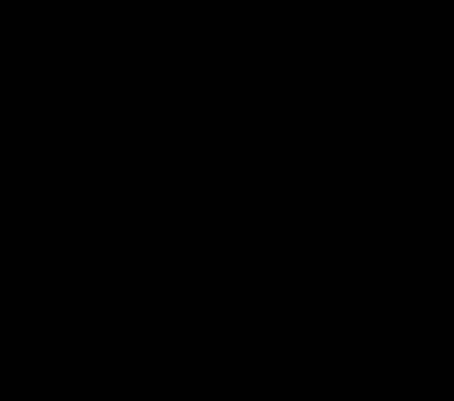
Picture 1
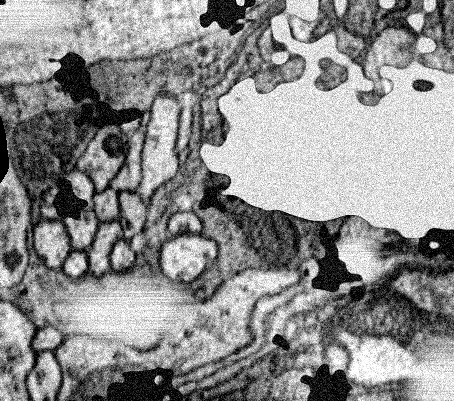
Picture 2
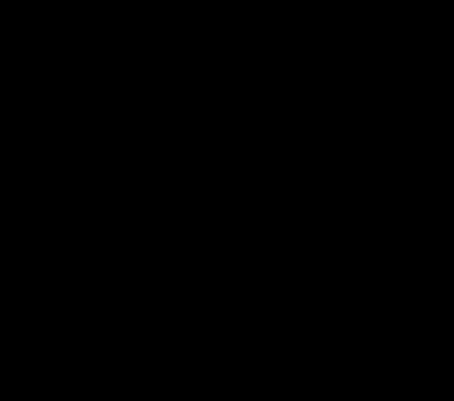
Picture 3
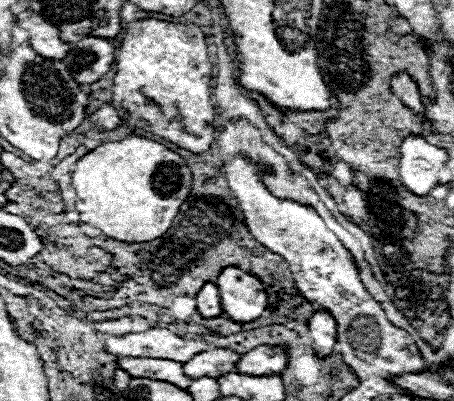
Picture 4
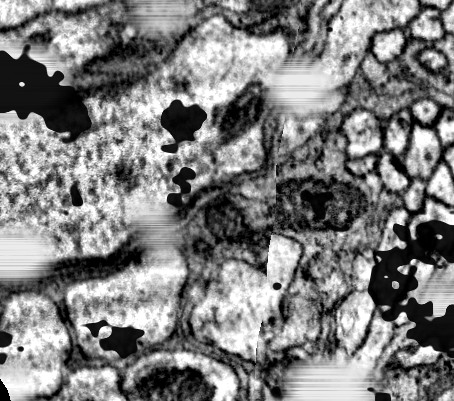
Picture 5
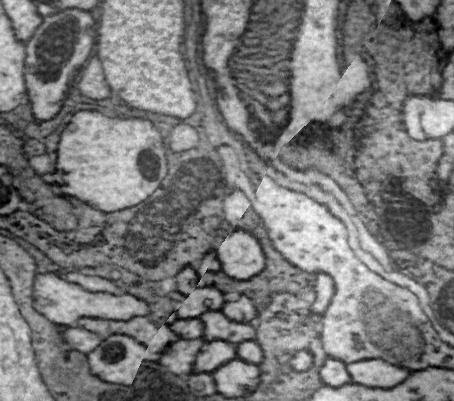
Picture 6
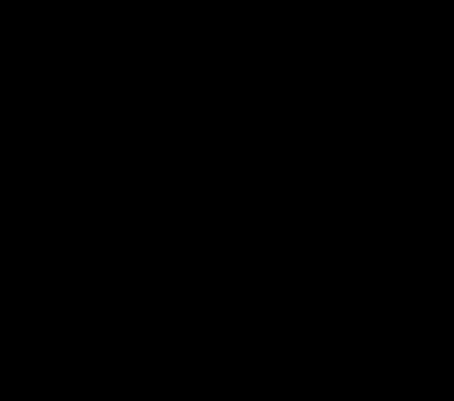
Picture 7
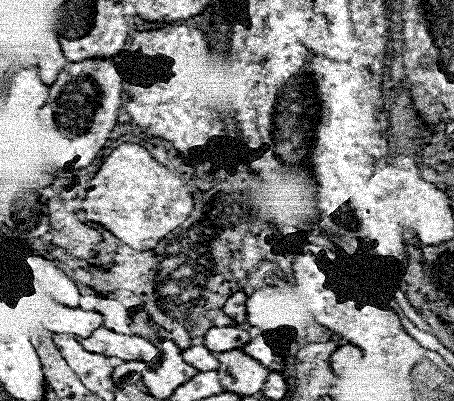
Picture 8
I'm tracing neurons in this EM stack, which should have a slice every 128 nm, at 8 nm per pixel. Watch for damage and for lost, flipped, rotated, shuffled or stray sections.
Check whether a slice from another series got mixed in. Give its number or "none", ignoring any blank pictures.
none

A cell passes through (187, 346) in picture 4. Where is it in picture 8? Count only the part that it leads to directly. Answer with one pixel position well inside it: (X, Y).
(59, 319)

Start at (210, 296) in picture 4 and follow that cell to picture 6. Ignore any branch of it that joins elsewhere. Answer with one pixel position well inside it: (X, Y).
(187, 282)

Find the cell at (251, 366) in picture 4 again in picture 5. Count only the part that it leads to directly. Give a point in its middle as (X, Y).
(397, 133)

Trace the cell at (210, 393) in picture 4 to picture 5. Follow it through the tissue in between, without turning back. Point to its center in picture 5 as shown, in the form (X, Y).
(412, 196)

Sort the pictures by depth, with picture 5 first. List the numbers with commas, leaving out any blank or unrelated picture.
5, 8, 6, 2, 4

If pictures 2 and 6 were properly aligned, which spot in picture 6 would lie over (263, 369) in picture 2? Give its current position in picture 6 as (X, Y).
(341, 153)

